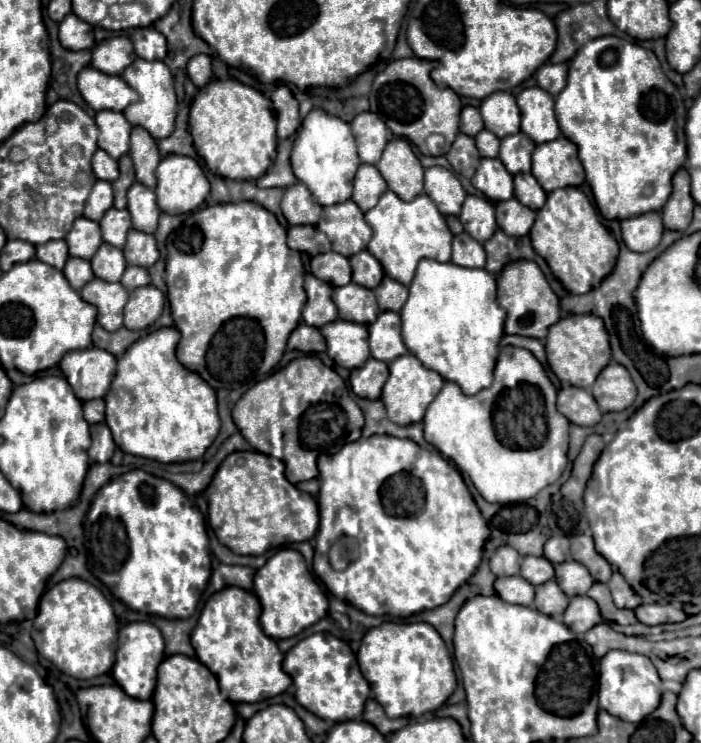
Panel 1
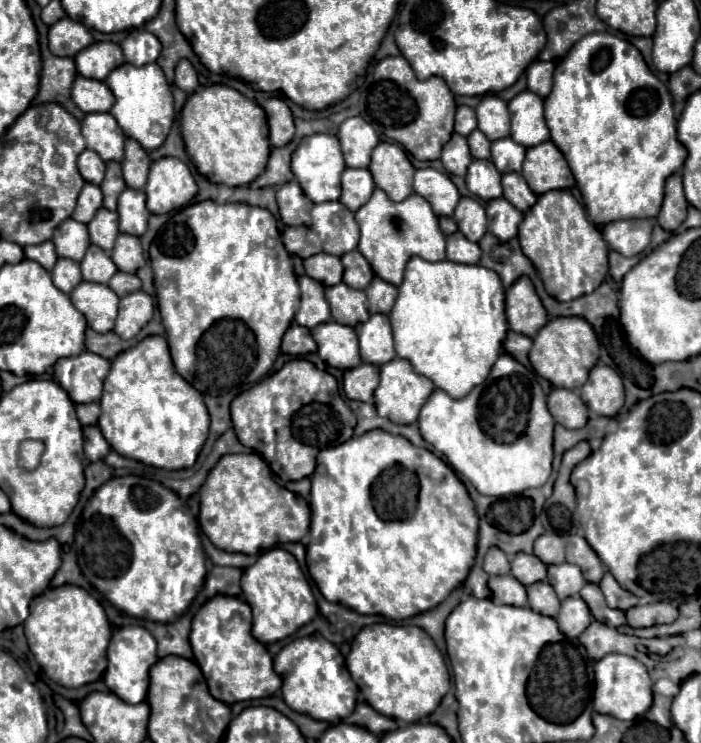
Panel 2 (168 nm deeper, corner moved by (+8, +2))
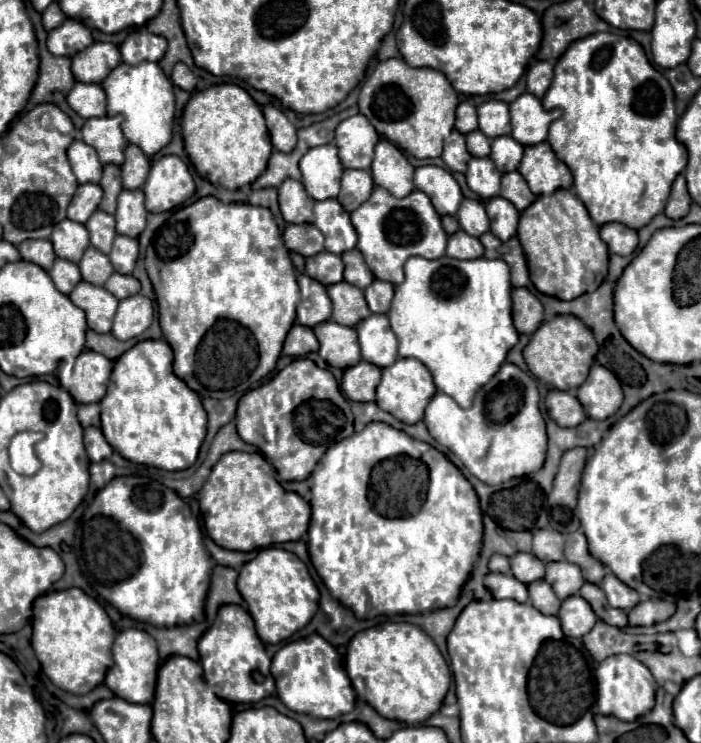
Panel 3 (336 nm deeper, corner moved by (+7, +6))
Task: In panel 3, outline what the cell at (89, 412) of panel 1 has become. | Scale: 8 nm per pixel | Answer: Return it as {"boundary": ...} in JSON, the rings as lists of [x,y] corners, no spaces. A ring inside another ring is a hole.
{"boundary":[[[81,404],[79,412],[77,412],[77,418],[79,418],[83,428],[87,428],[87,426],[99,428],[101,426],[101,422],[99,422],[99,404]]]}

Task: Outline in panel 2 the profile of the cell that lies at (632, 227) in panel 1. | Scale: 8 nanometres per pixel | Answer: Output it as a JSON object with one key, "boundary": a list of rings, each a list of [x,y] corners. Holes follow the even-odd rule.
{"boundary":[[[634,218],[634,220],[616,220],[602,228],[604,240],[608,246],[622,256],[636,256],[646,250],[652,236],[652,220]]]}

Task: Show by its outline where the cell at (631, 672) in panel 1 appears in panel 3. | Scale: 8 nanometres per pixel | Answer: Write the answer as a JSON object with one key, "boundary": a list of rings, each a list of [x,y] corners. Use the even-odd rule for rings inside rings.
{"boundary":[[[617,654],[603,660],[595,669],[597,682],[597,698],[591,708],[594,715],[615,716],[625,722],[633,722],[655,706],[655,690],[657,684],[653,674],[639,660],[631,658],[631,654]]]}

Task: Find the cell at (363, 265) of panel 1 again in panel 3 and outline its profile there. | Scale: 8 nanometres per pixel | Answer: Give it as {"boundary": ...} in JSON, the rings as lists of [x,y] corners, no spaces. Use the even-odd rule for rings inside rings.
{"boundary":[[[357,248],[343,252],[341,258],[343,258],[343,264],[345,264],[345,282],[359,286],[361,290],[367,288],[373,282],[373,274],[367,268],[367,264],[363,262],[363,254]]]}

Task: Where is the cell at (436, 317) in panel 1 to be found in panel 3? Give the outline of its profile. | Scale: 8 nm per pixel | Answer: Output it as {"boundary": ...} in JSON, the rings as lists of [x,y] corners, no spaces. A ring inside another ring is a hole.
{"boundary":[[[413,256],[405,262],[405,282],[395,288],[395,298],[387,316],[399,342],[399,356],[421,360],[431,372],[437,390],[455,398],[459,406],[469,408],[475,394],[497,374],[507,352],[519,342],[519,334],[515,336],[511,306],[509,266],[501,258],[455,260],[441,256],[437,260],[427,260]]]}

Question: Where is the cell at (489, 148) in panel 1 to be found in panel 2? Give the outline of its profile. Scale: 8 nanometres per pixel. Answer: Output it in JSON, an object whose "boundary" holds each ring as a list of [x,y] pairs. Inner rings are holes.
{"boundary":[[[478,128],[468,136],[468,142],[474,158],[490,158],[490,140]]]}

